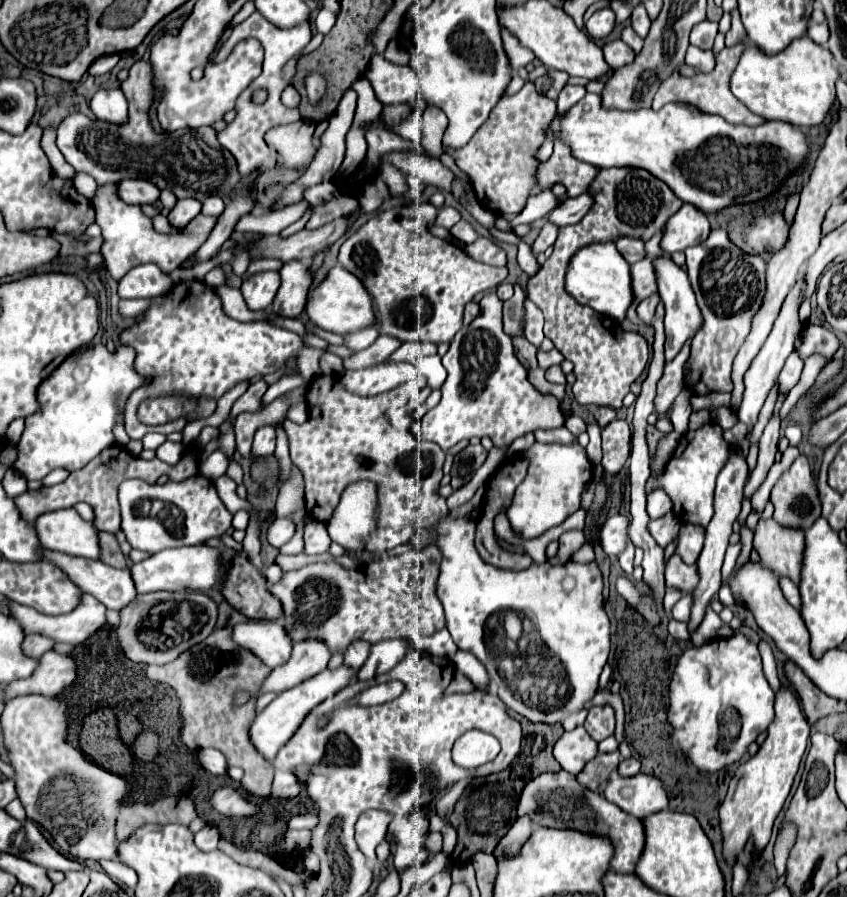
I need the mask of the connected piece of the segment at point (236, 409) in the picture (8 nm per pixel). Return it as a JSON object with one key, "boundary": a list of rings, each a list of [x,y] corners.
{"boundary":[[[264,380],[252,382],[250,388],[232,404],[230,418],[238,416],[240,412],[258,412],[262,408],[262,396],[266,390],[268,390],[268,384]]]}

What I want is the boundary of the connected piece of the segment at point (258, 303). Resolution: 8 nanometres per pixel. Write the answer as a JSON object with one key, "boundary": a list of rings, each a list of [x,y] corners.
{"boundary":[[[268,270],[246,278],[240,290],[250,310],[264,310],[272,304],[278,286],[280,286],[280,274]]]}

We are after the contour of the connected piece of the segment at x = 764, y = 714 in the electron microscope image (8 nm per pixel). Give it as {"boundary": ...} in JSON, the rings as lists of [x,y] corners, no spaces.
{"boundary":[[[742,634],[732,638],[714,638],[704,646],[688,648],[672,674],[668,686],[668,724],[674,728],[684,756],[698,768],[706,772],[718,772],[730,764],[742,760],[748,746],[764,732],[774,720],[774,692],[762,672],[762,660],[758,646],[748,642]]]}

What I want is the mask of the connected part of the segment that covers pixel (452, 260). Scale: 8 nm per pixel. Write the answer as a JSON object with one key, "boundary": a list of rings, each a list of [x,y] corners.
{"boundary":[[[406,206],[386,210],[370,218],[356,234],[352,234],[340,248],[338,262],[364,282],[368,294],[374,298],[374,308],[378,310],[380,334],[394,336],[402,342],[450,342],[454,334],[462,328],[462,312],[466,302],[470,302],[478,292],[492,290],[506,280],[508,268],[496,268],[476,262],[466,256],[456,244],[432,236],[420,218],[406,216]]]}

